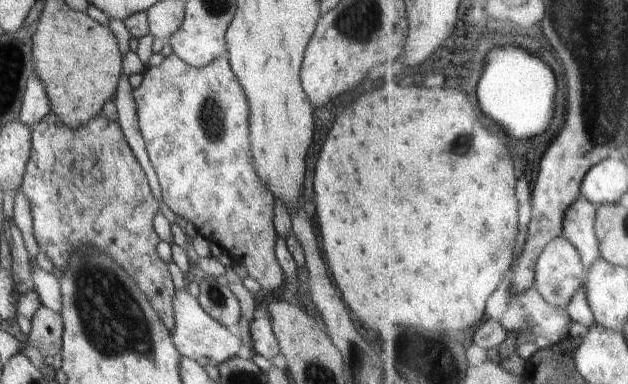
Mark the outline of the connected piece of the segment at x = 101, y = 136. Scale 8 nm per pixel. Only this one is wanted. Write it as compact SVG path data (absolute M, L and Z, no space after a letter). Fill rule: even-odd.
M50 113L31 127L31 154L26 164L20 191L28 198L33 217L34 239L44 255L58 269L56 275L66 269L72 247L78 247L82 241L104 249L114 257L130 277L138 283L142 293L154 305L156 315L166 325L170 335L174 333L174 283L168 265L158 256L156 245L161 240L154 231L153 219L159 205L148 185L146 174L138 163L137 157L128 145L120 126L106 116L97 115L94 119L76 129L68 127L54 113Z

